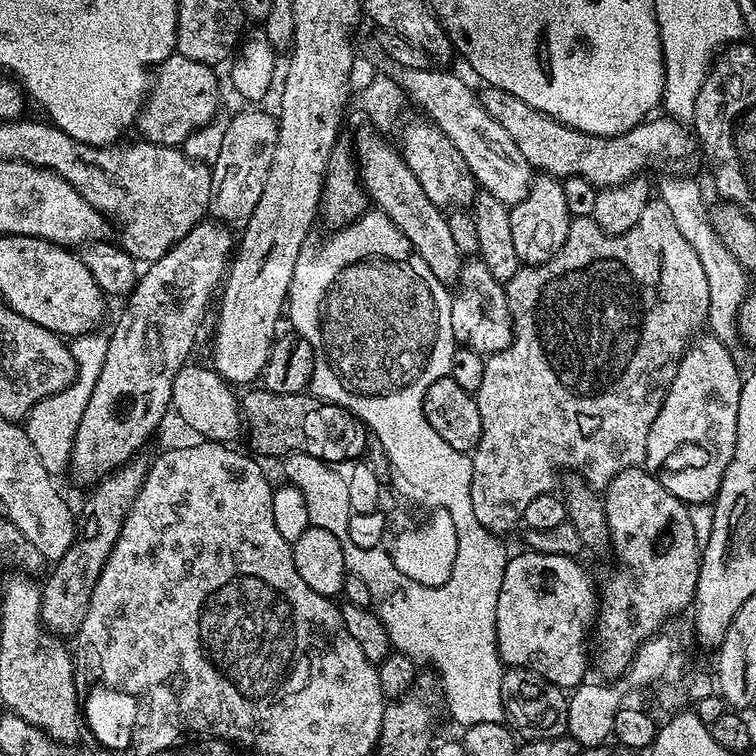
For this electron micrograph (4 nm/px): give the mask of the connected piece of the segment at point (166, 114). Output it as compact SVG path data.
M173 51L162 63L155 65L154 79L150 84L150 91L140 108L140 114L136 118L135 127L145 141L149 144L164 144L167 148L183 145L191 138L194 131L206 127L218 116L220 108L220 80L216 77L217 69L210 64L194 62L194 58L186 58L181 52Z

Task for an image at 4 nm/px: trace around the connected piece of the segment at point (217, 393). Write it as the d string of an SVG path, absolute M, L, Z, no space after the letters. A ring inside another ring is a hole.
M185 364L174 378L174 388L171 391L173 411L190 429L200 434L201 439L213 443L235 443L234 440L239 434L241 437L244 430L242 408L237 396L235 398L233 389L217 375L215 369L194 364Z

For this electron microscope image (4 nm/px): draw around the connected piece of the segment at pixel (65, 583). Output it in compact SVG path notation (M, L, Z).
M141 458L127 460L110 476L104 477L91 489L88 501L84 504L84 520L78 524L78 539L72 543L70 550L60 560L51 565L52 573L48 581L43 581L40 594L40 621L45 629L57 638L75 637L86 612L90 607L90 598L94 594L94 586L110 558L110 550L114 550L114 542L118 542L118 534L122 530L122 522L138 494L148 473L149 461Z

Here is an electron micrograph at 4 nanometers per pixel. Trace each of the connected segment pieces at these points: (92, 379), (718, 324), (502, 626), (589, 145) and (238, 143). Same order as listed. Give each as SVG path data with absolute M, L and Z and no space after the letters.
M100 332L88 333L73 339L70 356L73 364L76 365L75 381L71 381L66 390L36 403L26 417L24 425L30 434L34 450L37 451L42 466L46 467L46 470L53 476L59 475L63 469L65 471L71 463L74 438L77 437L82 415L93 394L94 383L98 380L106 358L108 339L101 334Z
M668 176L660 184L658 198L666 206L670 206L670 214L674 214L674 222L682 238L694 246L694 254L698 254L702 262L702 270L706 274L704 288L710 290L710 306L706 310L706 326L711 335L725 342L735 341L738 336L736 323L740 317L740 307L750 291L749 273L737 262L734 254L726 250L722 238L714 230L710 219L709 205L704 205L704 196L700 188L688 176Z
M524 550L521 556L513 555L509 559L506 570L502 574L502 590L498 594L498 610L496 611L496 649L500 651L500 659L505 665L513 668L529 668L532 672L537 672L543 680L548 680L552 684L557 684L565 690L573 690L585 683L588 672L588 660L590 664L590 648L584 643L589 643L590 633L594 628L594 621L598 615L598 592L594 587L594 580L584 573L584 568L580 565L579 559L570 556L559 556L558 554L542 554L541 552L533 552Z
M491 86L483 90L478 97L485 110L513 135L530 168L545 176L581 176L597 190L607 190L637 179L647 168L664 168L667 164L688 160L698 152L696 136L681 121L667 114L653 115L621 136L595 136L574 130L526 106L526 102L506 94L506 90Z
M242 112L228 121L221 151L210 166L211 198L209 215L217 223L236 230L243 229L266 186L274 147L277 145L277 119L264 112Z

